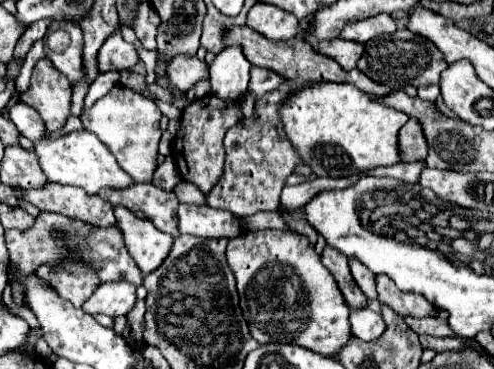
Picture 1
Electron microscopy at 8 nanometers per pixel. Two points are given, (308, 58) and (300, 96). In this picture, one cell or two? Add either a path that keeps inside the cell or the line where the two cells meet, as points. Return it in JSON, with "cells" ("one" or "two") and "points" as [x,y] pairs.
{"cells":"two","points":[[296,85],[318,83],[321,81],[336,84],[348,83],[368,94]]}

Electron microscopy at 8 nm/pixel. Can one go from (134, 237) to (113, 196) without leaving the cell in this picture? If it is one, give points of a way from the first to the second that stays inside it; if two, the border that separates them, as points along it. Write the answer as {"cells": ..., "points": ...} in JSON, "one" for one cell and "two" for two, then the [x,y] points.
{"cells":"two","points":[[112,206],[122,205],[123,207],[127,207],[127,209],[130,209],[131,211],[135,212]]}

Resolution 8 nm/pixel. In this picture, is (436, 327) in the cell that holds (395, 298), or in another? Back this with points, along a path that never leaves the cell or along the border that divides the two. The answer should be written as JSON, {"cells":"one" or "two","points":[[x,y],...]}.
{"cells":"two","points":[[404,318],[406,316],[413,316],[414,318],[418,319],[434,316]]}

